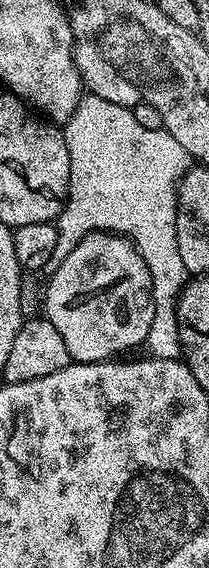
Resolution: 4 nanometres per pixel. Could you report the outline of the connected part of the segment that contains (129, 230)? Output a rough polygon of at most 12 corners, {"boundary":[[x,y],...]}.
{"boundary":[[87,94],[62,129],[67,203],[55,272],[91,232],[149,266],[156,360],[177,360],[189,274],[177,198],[189,167],[166,130]]}

